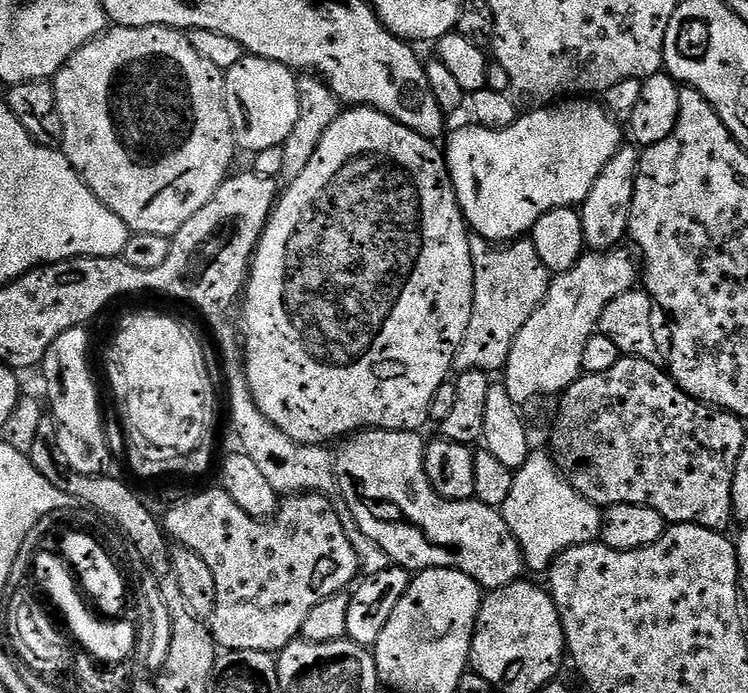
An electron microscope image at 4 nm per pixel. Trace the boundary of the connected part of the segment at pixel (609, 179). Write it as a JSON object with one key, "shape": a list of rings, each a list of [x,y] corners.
{"shape":[[[620,147],[614,154],[614,158],[610,158],[610,162],[606,162],[602,174],[594,182],[584,203],[579,205],[578,211],[584,231],[584,242],[592,252],[609,251],[621,243],[620,239],[628,236],[630,206],[634,198],[636,171],[639,165],[640,152],[635,147]]]}

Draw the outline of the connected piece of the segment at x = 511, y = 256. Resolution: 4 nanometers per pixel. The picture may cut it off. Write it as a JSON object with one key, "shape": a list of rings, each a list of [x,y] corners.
{"shape":[[[472,234],[469,235],[468,241],[474,266],[474,302],[470,314],[470,326],[456,352],[454,368],[457,373],[478,370],[495,374],[495,372],[499,373],[504,363],[508,361],[510,346],[518,330],[526,326],[526,322],[532,317],[536,307],[543,302],[544,295],[548,293],[550,273],[548,267],[542,262],[542,258],[538,258],[538,250],[534,250],[531,239],[521,238],[505,243],[503,246],[497,246],[493,241],[484,240],[481,236]]]}

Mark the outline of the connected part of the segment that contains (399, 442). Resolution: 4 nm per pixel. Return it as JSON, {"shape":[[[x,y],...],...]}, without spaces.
{"shape":[[[361,430],[347,437],[347,439],[339,445],[339,447],[341,446],[340,449],[335,449],[333,468],[336,471],[337,484],[340,487],[346,505],[350,508],[350,514],[353,515],[358,530],[362,530],[362,534],[366,534],[370,541],[378,542],[378,546],[385,551],[389,561],[391,561],[393,565],[399,566],[412,574],[425,572],[431,568],[453,568],[462,574],[466,574],[470,578],[474,578],[474,582],[480,585],[481,589],[484,590],[505,588],[506,585],[513,584],[515,580],[521,579],[521,577],[525,575],[524,572],[526,572],[524,555],[518,546],[518,542],[514,538],[514,534],[510,530],[510,526],[506,526],[503,511],[499,508],[486,506],[481,500],[475,498],[471,500],[447,500],[438,495],[424,469],[424,450],[426,444],[425,441],[420,441],[420,435],[421,433],[419,431],[390,432],[387,430]]]}

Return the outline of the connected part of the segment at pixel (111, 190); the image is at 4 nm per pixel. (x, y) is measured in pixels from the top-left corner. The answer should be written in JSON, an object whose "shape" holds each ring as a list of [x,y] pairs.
{"shape":[[[112,26],[103,34],[91,40],[89,44],[83,44],[70,59],[61,66],[60,71],[54,77],[56,90],[56,109],[62,118],[64,127],[64,142],[62,151],[67,156],[72,169],[80,175],[85,186],[95,194],[118,218],[122,218],[125,229],[142,234],[158,234],[159,236],[173,237],[210,198],[223,186],[233,171],[232,159],[238,156],[236,135],[232,133],[230,114],[226,110],[224,101],[224,72],[214,62],[202,58],[194,46],[190,46],[187,35],[175,28],[163,28],[162,26],[150,26],[149,28],[122,28]]]}

